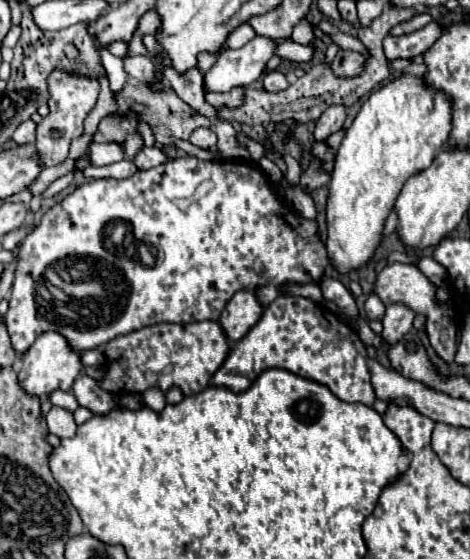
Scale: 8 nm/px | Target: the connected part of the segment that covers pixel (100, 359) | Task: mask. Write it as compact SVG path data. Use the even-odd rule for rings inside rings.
M92 349L84 351L80 354L81 361L85 367L87 366L101 366L106 362L106 358L102 350Z

